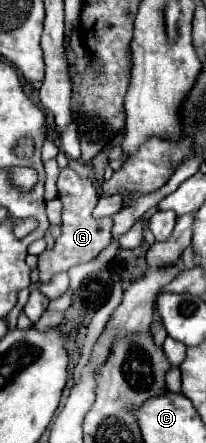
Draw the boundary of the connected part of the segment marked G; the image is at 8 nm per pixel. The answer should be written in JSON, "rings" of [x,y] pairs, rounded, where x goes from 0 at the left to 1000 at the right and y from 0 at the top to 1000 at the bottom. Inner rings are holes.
{"rings":[[[311,377],[282,400],[282,449],[301,454],[301,530],[272,540],[252,562],[214,567],[184,580],[184,612],[194,612],[204,639],[233,639],[252,630],[252,621],[330,612],[359,598],[466,585],[485,576],[485,567],[505,567],[544,544],[544,526],[534,526],[544,494],[534,490],[505,490],[505,494],[447,490],[447,476],[456,476],[447,458],[456,458],[456,467],[476,458],[476,436],[466,436],[447,409],[388,404],[388,395],[369,386],[350,386],[340,377]]]}

